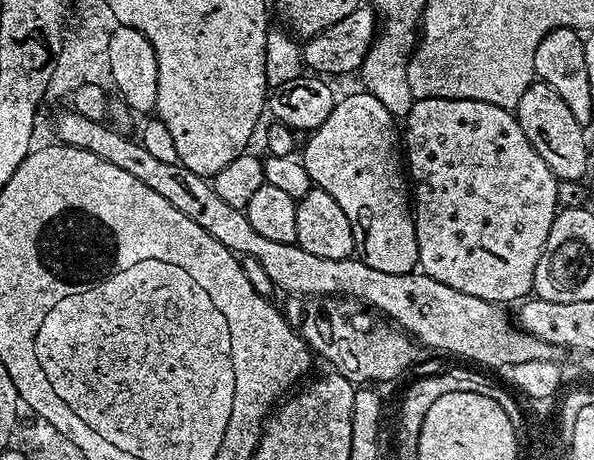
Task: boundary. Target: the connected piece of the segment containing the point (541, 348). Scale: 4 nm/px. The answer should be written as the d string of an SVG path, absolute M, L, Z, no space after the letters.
M65 107L53 119L52 129L60 136L57 137L59 144L90 151L90 155L98 155L98 159L106 159L106 163L114 163L114 167L134 175L134 179L146 183L150 191L158 191L158 195L162 195L170 207L178 207L182 215L194 219L202 231L218 239L218 243L222 243L222 247L226 247L230 253L258 259L258 264L266 270L266 275L270 275L277 290L301 293L304 299L347 297L359 301L361 305L383 315L396 328L404 330L423 348L425 345L428 349L441 349L444 353L465 357L468 360L465 362L475 363L488 371L507 370L518 363L557 360L557 346L538 339L538 335L530 335L513 318L511 321L504 310L507 308L501 302L478 299L478 295L466 295L466 291L454 291L454 287L446 287L446 283L438 283L438 279L422 271L374 271L374 267L355 256L322 259L319 255L310 255L310 251L298 244L266 239L254 231L245 210L230 207L230 203L218 196L209 178L194 175L194 171L185 165L159 160L155 155L150 155L139 140L119 133L104 121L86 119L86 115L78 115L78 111L71 107Z

